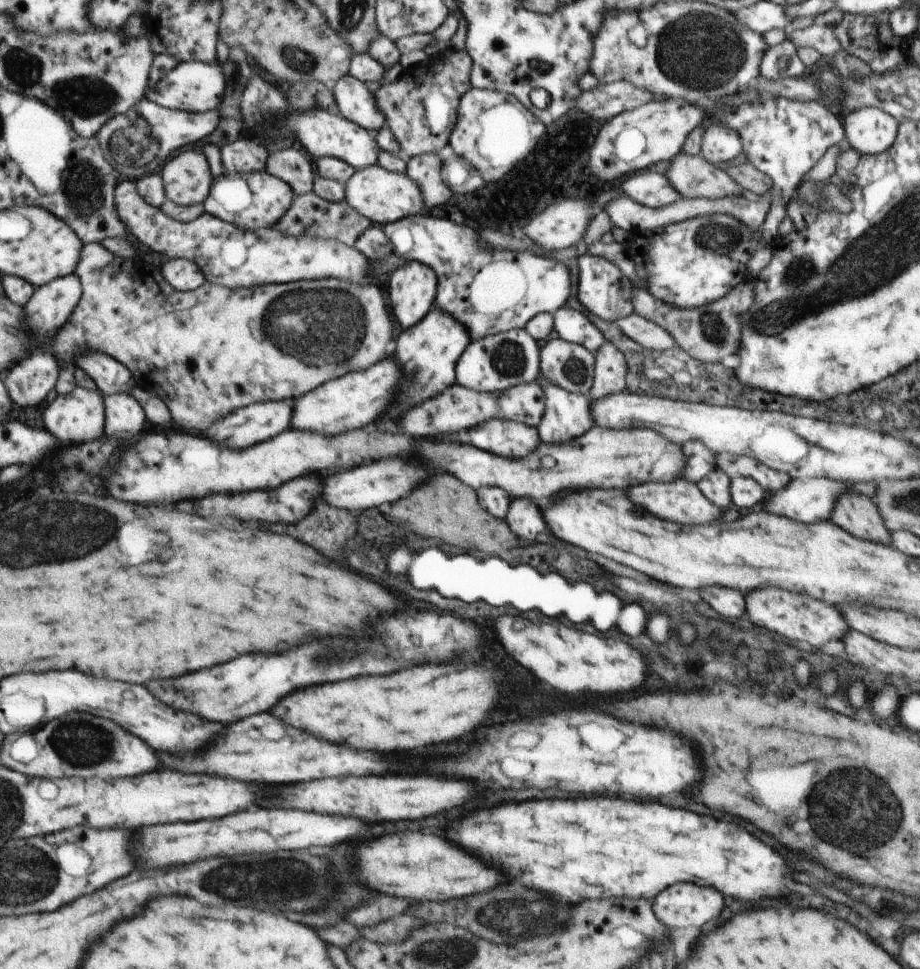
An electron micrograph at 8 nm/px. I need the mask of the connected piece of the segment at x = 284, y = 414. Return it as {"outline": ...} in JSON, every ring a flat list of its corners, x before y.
{"outline":[[266,401,254,403,245,407,240,407,229,414,228,417,221,418,218,422,210,425,205,430,206,438,214,438,214,442,222,442,222,446,230,446,234,450,246,450,254,444,260,444,268,438,274,438,282,430,290,428,293,413,292,401]]}

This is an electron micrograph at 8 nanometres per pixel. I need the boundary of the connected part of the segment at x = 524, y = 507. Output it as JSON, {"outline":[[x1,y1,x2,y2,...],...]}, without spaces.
{"outline":[[514,498,506,516,510,530,522,540,534,540,540,532,546,530,542,510,530,498]]}

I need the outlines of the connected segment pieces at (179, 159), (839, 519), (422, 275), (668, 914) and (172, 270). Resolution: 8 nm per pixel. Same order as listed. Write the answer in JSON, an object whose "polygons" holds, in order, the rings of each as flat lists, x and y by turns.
{"polygons":[[[183,150,171,158,161,177,167,198,182,206,202,204,215,181,209,159,198,150]],[[846,491,840,495,830,519,846,532,864,540,885,542,890,535,875,500,862,493]],[[400,264,388,278,388,298,396,321,404,329,417,325,434,308,437,276,427,264]],[[674,884,654,898,656,916,666,926,702,926,724,908,724,896,712,886]],[[177,258,170,259,159,267,165,284,172,285,177,291,195,291,206,283,204,272,194,261]]]}

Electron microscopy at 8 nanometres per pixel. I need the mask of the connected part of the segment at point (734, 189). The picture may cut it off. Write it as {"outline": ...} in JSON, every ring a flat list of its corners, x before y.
{"outline":[[680,152,666,174,671,185,684,198,721,199,742,197,743,188,725,171,701,155]]}

